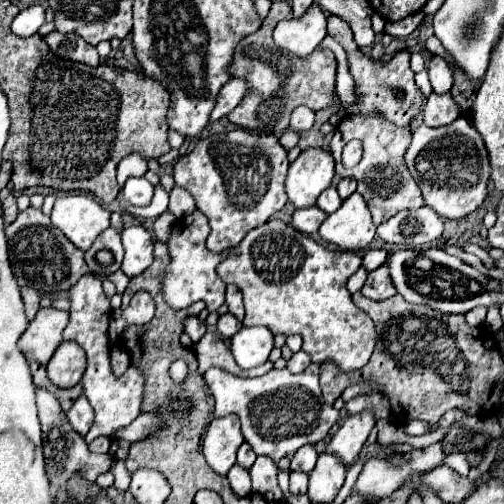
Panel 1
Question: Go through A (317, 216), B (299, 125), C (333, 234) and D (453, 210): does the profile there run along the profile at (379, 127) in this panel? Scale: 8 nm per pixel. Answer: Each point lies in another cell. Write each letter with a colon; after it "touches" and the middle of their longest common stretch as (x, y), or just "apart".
A: apart
B: apart
C: touches (367, 207)
D: touches (411, 172)

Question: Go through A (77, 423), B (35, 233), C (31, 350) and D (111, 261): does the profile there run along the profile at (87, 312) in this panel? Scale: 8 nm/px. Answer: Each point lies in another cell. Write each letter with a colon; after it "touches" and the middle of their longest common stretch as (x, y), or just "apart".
A: touches (92, 412)
B: touches (76, 281)
C: touches (65, 326)
D: touches (96, 275)

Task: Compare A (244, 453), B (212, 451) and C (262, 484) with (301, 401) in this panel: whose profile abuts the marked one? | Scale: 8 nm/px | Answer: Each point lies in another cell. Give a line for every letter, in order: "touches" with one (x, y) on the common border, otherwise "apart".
A: touches (251, 447)
B: touches (239, 421)
C: touches (267, 457)

